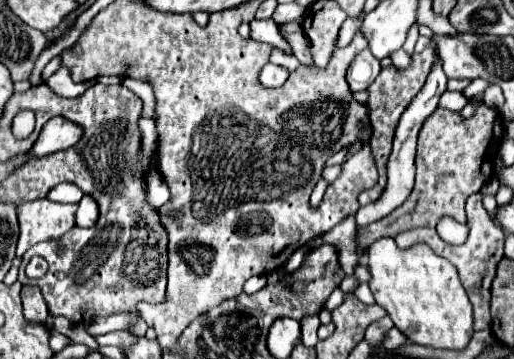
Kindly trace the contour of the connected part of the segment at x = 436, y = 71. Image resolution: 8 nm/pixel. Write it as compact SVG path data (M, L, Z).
M433 45L433 51L435 51L435 63L431 67L431 73L427 77L427 83L425 87L419 91L419 95L411 101L411 105L405 109L405 113L401 115L401 121L397 125L397 131L395 131L395 139L393 139L393 149L391 149L391 155L389 155L389 163L387 163L387 187L385 191L381 193L381 197L365 207L361 207L355 215L355 221L357 221L357 227L367 227L369 223L375 223L377 219L383 219L385 215L389 215L393 209L397 209L405 197L409 197L411 189L413 189L413 181L415 181L415 145L417 145L417 133L423 125L423 121L437 109L437 103L439 103L439 97L441 93L445 91L447 87L447 77L443 73L443 61L439 57L439 51L437 47Z

